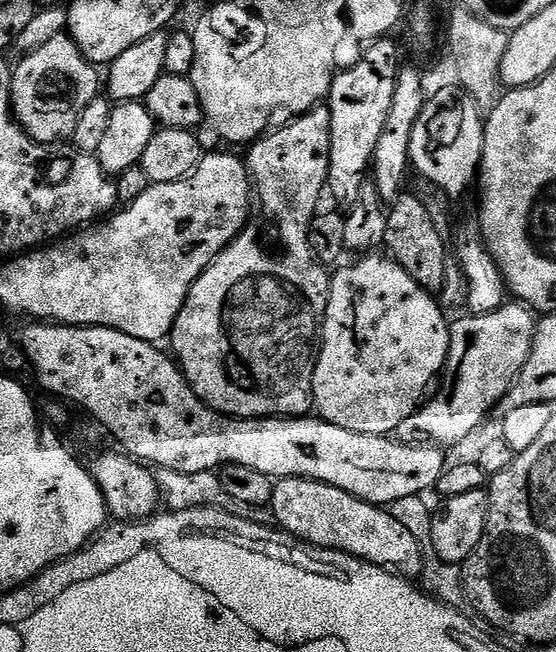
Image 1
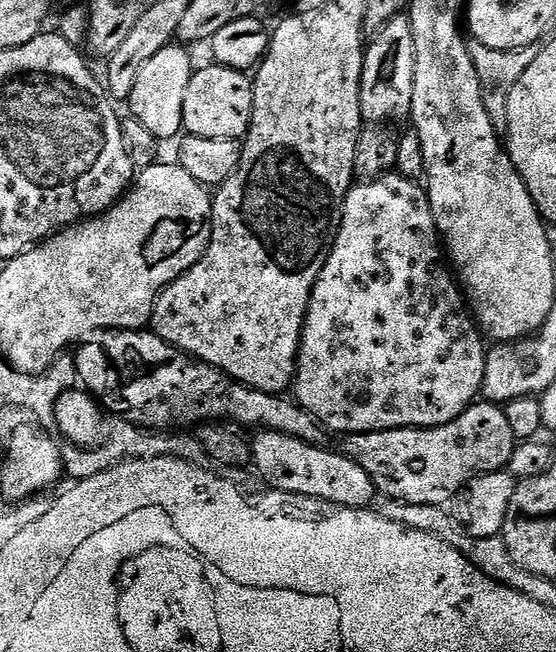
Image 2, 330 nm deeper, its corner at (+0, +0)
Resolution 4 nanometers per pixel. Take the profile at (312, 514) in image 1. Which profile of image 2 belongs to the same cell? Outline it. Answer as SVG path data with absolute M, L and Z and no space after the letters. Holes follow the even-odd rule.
M260 430L251 437L252 464L269 489L309 496L347 508L372 508L378 495L374 482L358 462L339 451L327 452L324 446L307 444L290 434Z

